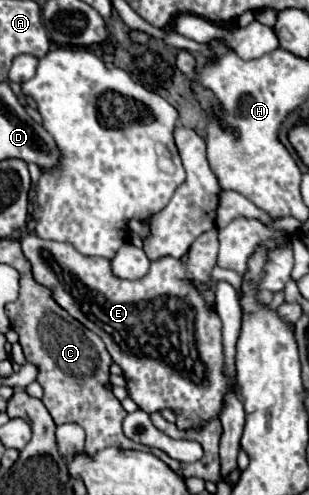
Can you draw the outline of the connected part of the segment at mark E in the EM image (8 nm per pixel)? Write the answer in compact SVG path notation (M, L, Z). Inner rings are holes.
M209 230L191 244L187 264L181 264L173 256L163 256L151 262L151 270L145 278L135 282L117 278L111 270L111 262L105 258L83 256L71 244L43 240L35 234L27 234L27 252L23 254L33 266L35 280L53 292L57 304L105 342L113 362L125 372L129 398L133 398L141 410L151 414L153 410L173 408L179 428L199 428L221 412L223 396L229 388L229 380L223 374L221 320L215 310L205 306L193 286L197 282L211 282L209 272L217 264L217 250L217 230Z

